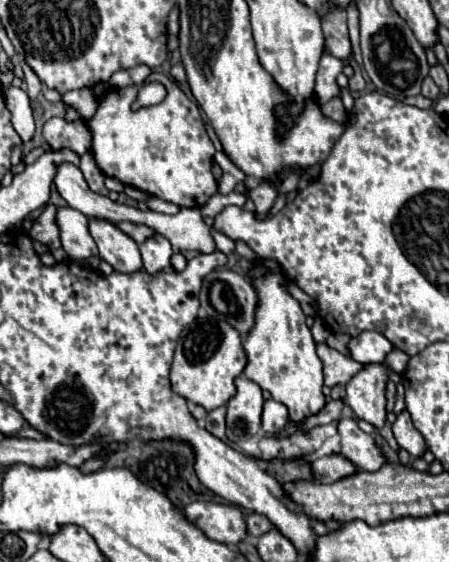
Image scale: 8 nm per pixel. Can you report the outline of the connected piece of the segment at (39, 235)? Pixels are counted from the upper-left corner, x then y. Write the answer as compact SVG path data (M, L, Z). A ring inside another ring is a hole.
M48 203L42 210L42 214L36 218L36 224L30 230L30 236L34 240L46 244L50 252L60 248L60 238L58 238L60 232L58 232L58 228L54 224L54 210L56 210L56 206Z

